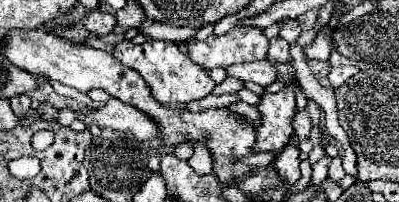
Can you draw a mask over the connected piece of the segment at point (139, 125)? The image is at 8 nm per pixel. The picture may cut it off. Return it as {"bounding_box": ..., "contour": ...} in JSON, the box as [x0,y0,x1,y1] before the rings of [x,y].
{"bounding_box":[79,99,157,141],"contour":[[[109,99],[93,113],[79,113],[79,121],[83,121],[87,127],[97,125],[101,129],[131,133],[141,141],[157,139],[157,127],[149,115],[141,115],[141,111],[121,103],[119,99]]]}

